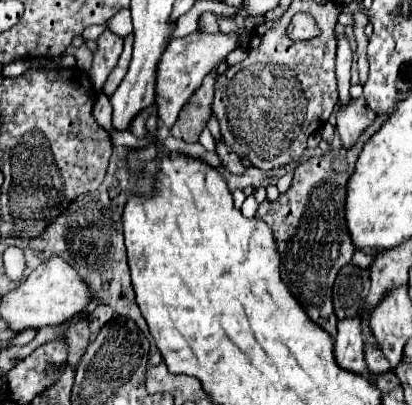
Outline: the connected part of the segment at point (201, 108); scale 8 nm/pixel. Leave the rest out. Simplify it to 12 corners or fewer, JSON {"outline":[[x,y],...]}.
{"outline":[[215,71],[181,109],[171,129],[185,143],[197,143],[213,115]]}

